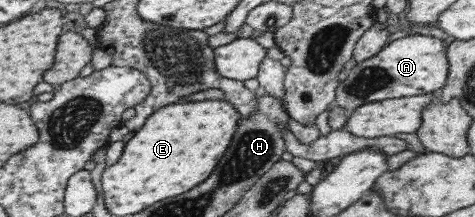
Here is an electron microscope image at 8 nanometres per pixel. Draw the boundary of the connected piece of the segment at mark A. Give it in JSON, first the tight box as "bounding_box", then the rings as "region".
{"bounding_box":[335,34,449,110],"region":[[[412,34],[411,36],[399,38],[387,45],[380,53],[370,57],[366,61],[355,65],[353,69],[347,69],[341,76],[341,83],[338,89],[338,100],[335,104],[347,110],[355,110],[361,105],[385,101],[387,99],[397,99],[401,97],[417,97],[436,93],[444,87],[448,78],[449,63],[447,61],[447,51],[443,41],[437,37],[427,37],[427,35]]]}

